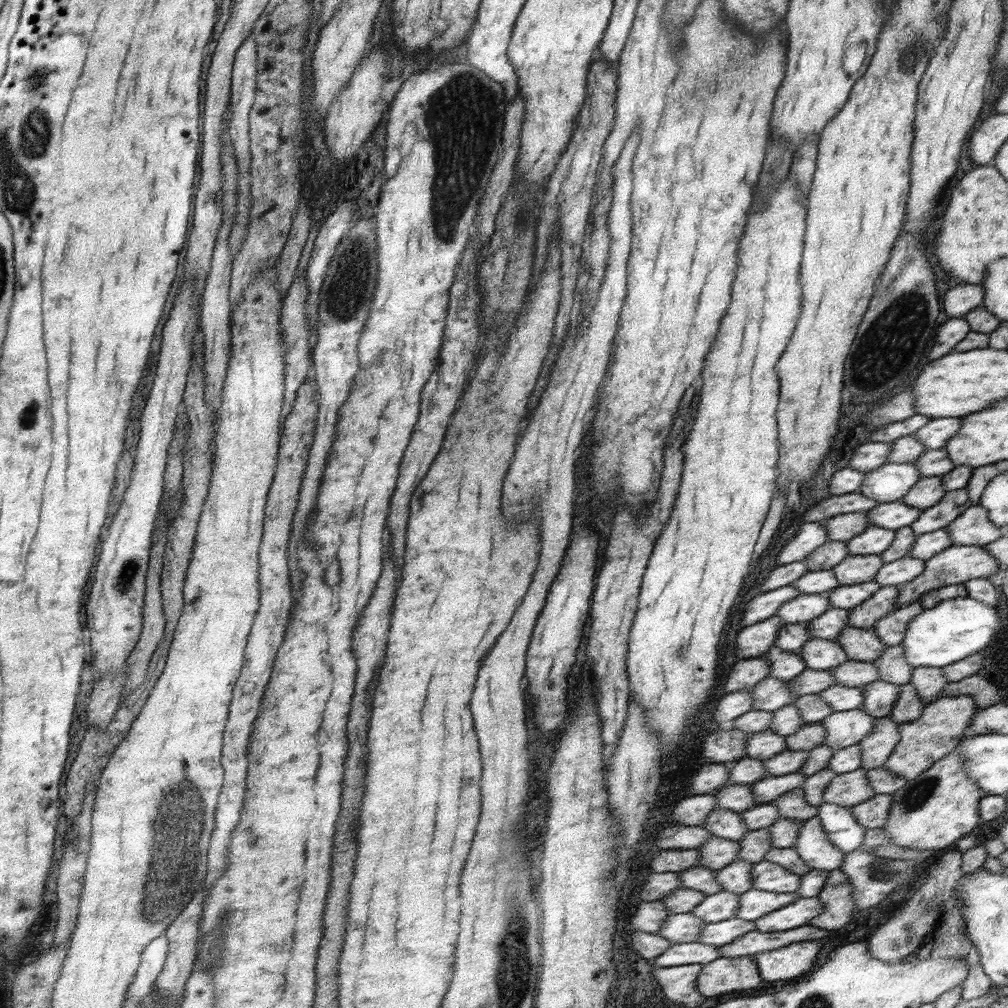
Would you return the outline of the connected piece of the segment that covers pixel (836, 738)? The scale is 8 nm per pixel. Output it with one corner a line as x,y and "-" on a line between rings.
860,709
832,712
822,720
826,727
824,744
835,752
852,747
864,740
875,730
875,718

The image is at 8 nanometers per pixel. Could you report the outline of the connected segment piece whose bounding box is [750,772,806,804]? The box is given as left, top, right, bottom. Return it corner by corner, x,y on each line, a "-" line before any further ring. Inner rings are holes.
798,772
792,774
785,774
784,776
768,776
760,782
754,782
750,785
754,799
758,804
773,803
776,798
788,794
790,790
802,786
806,782
806,775

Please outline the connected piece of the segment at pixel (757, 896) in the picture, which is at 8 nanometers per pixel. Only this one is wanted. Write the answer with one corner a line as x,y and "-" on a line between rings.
754,888
739,895
740,907
738,907
736,916
751,921
758,920
774,910
788,907
788,904
792,904
800,898
798,891
791,892
791,894
775,894
775,892

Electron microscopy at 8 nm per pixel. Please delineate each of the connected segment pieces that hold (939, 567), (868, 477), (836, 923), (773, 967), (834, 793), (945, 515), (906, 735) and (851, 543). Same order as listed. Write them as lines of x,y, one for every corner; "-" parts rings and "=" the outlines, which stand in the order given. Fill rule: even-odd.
954,544
950,548
944,548
940,554
928,558
928,560
924,561
924,565
926,565
926,568
924,568
924,572
918,578
897,586
898,594
896,594
896,599
894,600
896,609
905,608
908,604
918,601
923,595
927,595
928,592
946,586
962,584
966,580
974,578
989,578
992,574
996,574
997,569
1000,568
1000,563
996,562
996,559
984,547
=
884,463
880,468
865,473
858,492
879,503
896,502
912,490
920,480
920,471
914,463
=
842,869
830,870
822,892
816,897
825,906
824,912
820,912
816,918
810,918
806,925
826,929
829,932
844,928
852,920
855,911
853,892
854,887
=
806,940
782,946
778,950
756,953
752,960
758,965
764,982
786,984
810,972
816,966
816,956
820,954
823,941
=
866,769
837,774
824,790
824,803
834,803
852,807
870,800
875,795
868,784
=
968,489
946,491
944,498
938,504
924,509
920,518
916,522
912,522
910,527
916,535
928,534
946,528
952,520
956,520
956,517
960,516
962,512
966,512
972,505
970,497
968,497
=
943,696
930,704
925,704
922,716
918,720
899,723
900,740
885,763
884,770
888,770
906,780
912,780
928,771
944,756
950,754
964,740
974,714
979,708
970,696
=
871,524
862,534
850,538
846,545
848,545
850,555
880,555
884,549
892,546
891,542
894,542
894,536
896,536
896,531

